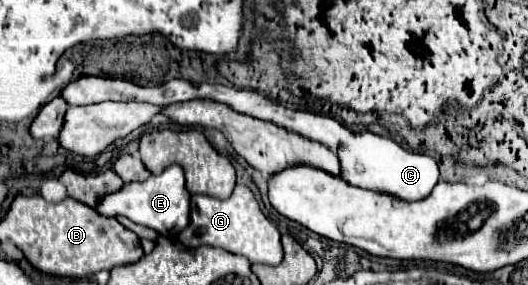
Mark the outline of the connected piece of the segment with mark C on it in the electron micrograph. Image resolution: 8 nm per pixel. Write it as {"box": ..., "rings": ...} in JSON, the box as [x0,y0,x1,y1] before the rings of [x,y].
{"box":[337,130,439,200],"rings":[[[369,130],[353,134],[349,144],[339,144],[337,156],[341,160],[341,178],[347,184],[387,192],[399,196],[401,200],[421,200],[429,196],[439,180],[439,168],[433,156],[409,152],[395,140],[373,134]]]}

